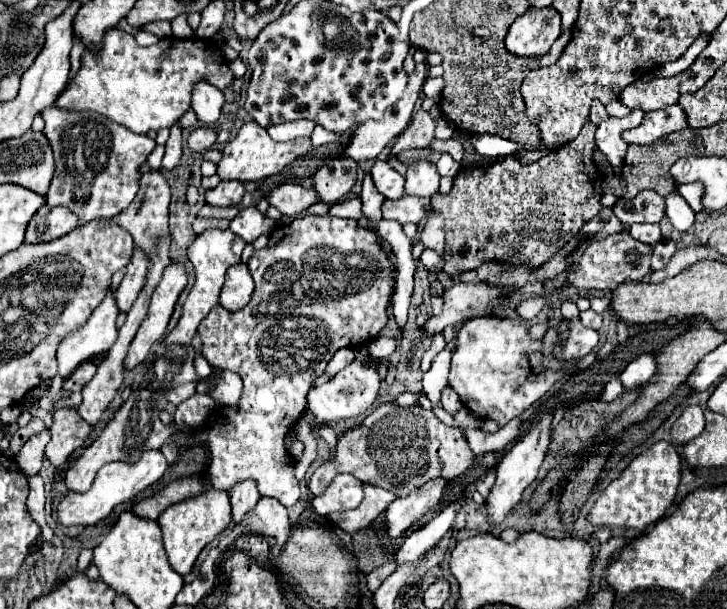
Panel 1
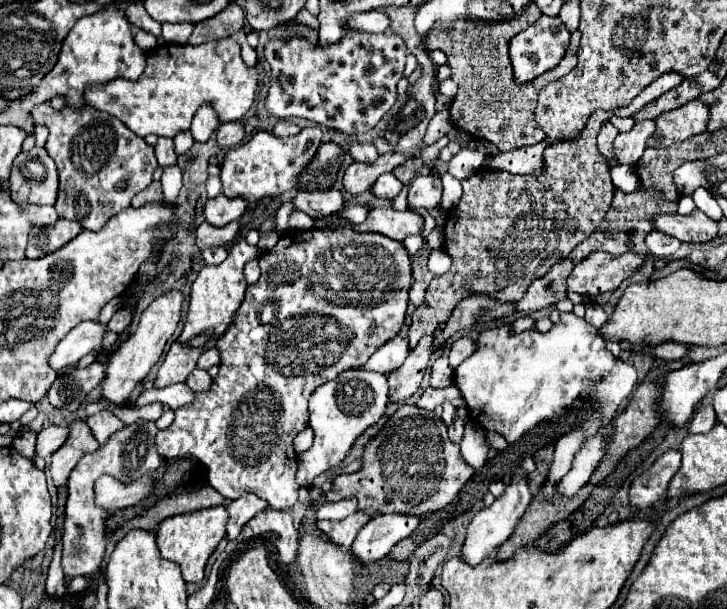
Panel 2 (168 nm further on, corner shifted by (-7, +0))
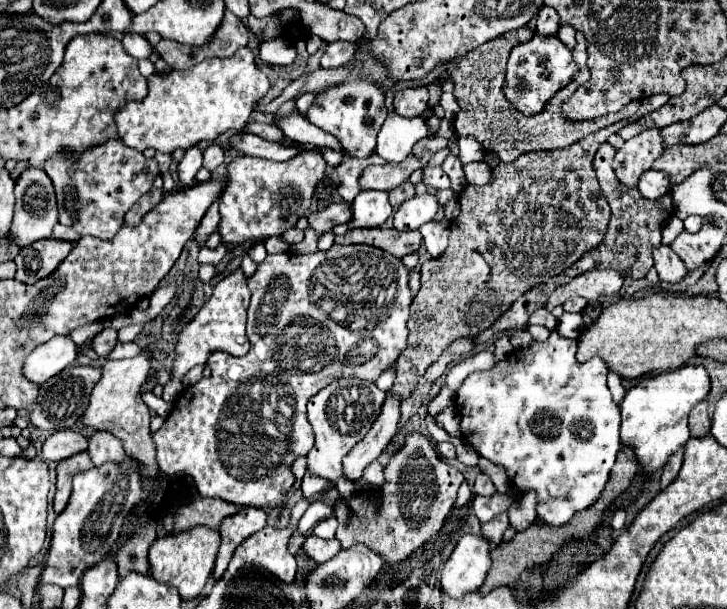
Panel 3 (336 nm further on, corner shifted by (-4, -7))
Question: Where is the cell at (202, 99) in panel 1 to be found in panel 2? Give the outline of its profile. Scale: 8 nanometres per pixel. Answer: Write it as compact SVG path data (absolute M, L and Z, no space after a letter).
M202 104L192 120L190 132L194 136L196 142L206 142L210 138L210 134L220 126L220 118L218 112L210 106L210 104Z

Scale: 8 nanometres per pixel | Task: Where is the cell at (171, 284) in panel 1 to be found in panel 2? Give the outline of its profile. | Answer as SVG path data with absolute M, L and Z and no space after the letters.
M168 290L166 294L158 296L144 312L138 324L138 330L126 338L120 348L110 356L108 368L106 368L106 378L102 384L102 396L114 404L122 404L128 400L130 392L134 386L150 372L150 368L160 360L164 346L168 338L174 334L178 328L180 316L182 316L182 304L184 304L184 294L180 290Z

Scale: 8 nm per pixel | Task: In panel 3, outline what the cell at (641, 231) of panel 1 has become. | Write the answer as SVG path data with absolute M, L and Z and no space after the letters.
M665 245L657 247L653 251L653 257L655 257L655 271L661 281L679 283L687 275L685 265L681 265L681 259L669 247L665 247Z

